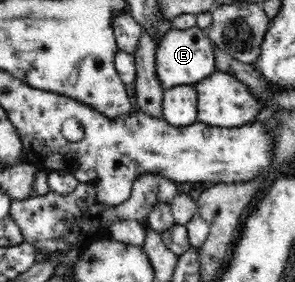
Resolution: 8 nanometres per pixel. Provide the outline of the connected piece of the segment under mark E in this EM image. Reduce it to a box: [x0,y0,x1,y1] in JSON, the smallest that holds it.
[156,25,218,89]

